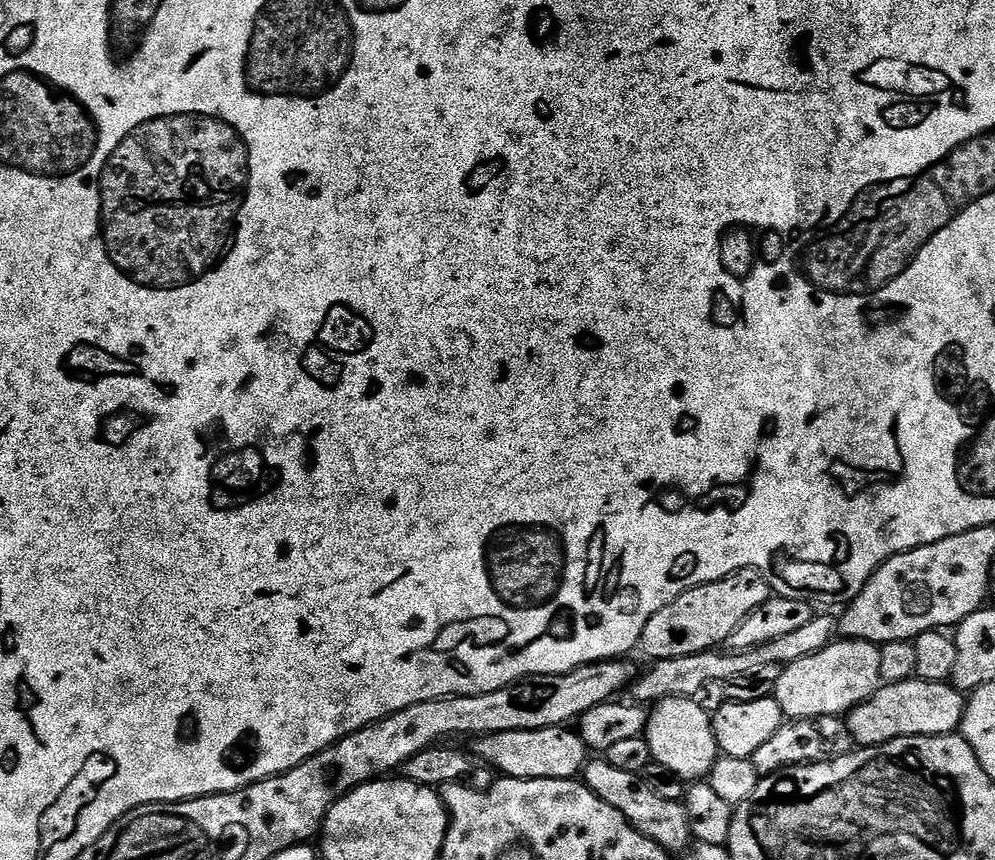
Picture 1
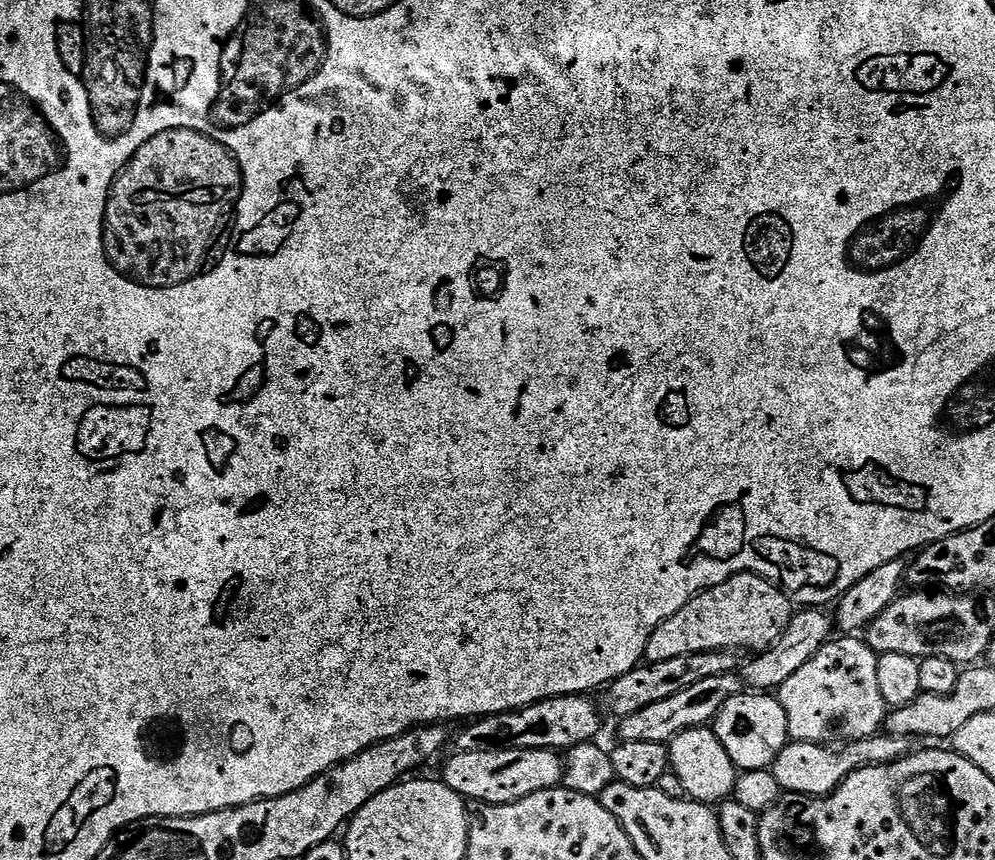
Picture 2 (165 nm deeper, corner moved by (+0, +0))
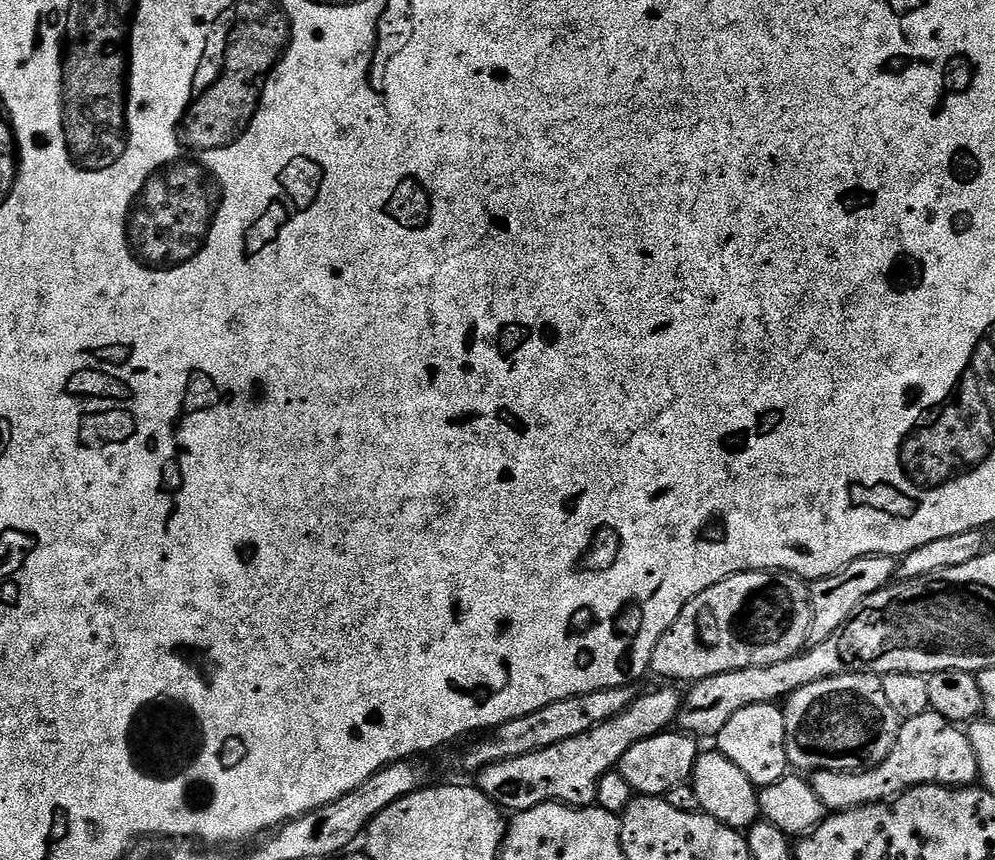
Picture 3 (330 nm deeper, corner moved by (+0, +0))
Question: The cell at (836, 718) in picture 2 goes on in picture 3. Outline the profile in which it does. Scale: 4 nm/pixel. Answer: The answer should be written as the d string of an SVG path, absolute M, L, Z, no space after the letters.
M844 672L841 676L810 682L810 686L802 686L802 690L787 697L782 711L786 722L786 754L789 765L804 774L818 770L858 772L861 769L876 768L886 762L888 755L896 748L898 730L902 723L882 690L881 677L874 676L871 672Z

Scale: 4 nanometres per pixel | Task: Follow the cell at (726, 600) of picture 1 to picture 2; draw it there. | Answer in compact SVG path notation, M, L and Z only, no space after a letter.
M739 572L726 582L699 592L678 610L678 614L660 623L654 634L650 634L650 642L646 642L644 660L653 664L679 658L682 654L740 650L740 647L744 647L748 654L764 652L791 629L793 615L793 601L783 588L766 576Z

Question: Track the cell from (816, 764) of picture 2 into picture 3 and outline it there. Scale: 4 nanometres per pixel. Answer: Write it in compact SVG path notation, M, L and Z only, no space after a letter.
M929 710L918 714L918 718L901 723L896 748L888 755L886 762L858 772L818 770L811 773L810 783L814 794L818 794L818 802L822 802L829 813L834 813L861 808L864 804L887 802L893 799L895 792L906 792L923 784L967 788L977 783L979 774L978 758L968 740L967 731L953 721L942 718L942 714Z

